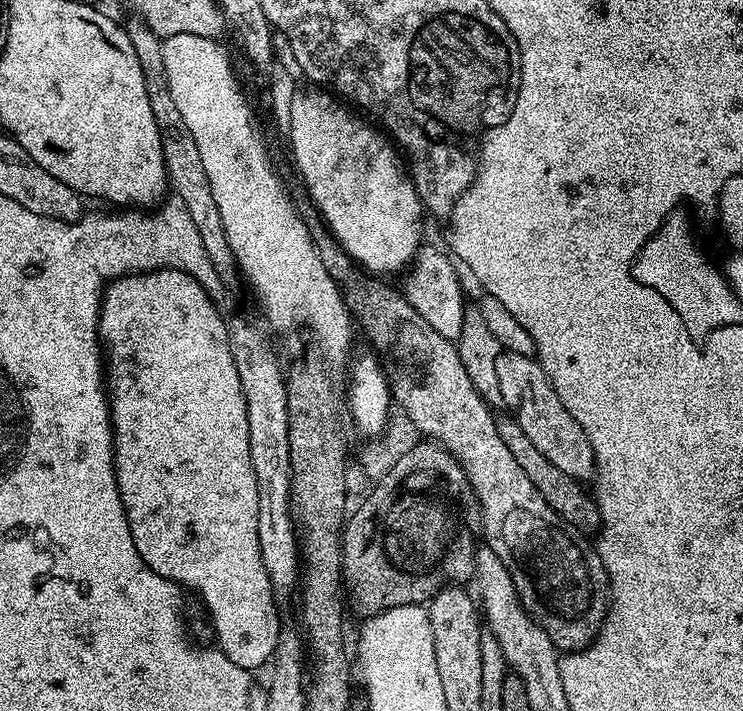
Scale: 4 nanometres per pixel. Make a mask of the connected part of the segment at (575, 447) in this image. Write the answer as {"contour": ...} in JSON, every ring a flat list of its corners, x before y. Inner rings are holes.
{"contour":[[503,351,496,360,496,371,501,403,516,412,515,419,530,442,533,442,558,470,565,471,581,482,587,481,586,478,591,479,596,469,593,447,590,446,585,431,571,418,566,406,563,406,539,361,532,356]]}

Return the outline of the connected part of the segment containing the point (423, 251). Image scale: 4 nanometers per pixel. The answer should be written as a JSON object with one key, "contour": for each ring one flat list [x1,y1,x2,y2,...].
{"contour":[[428,246,419,248,412,263,403,273,402,291,410,306,414,306,414,310,418,310,418,314,422,314,426,322,430,322,432,329,438,330,442,338,456,342,462,330,463,314,466,311,464,288,460,285,459,274,456,273,457,265,450,259,449,253,444,252]]}

